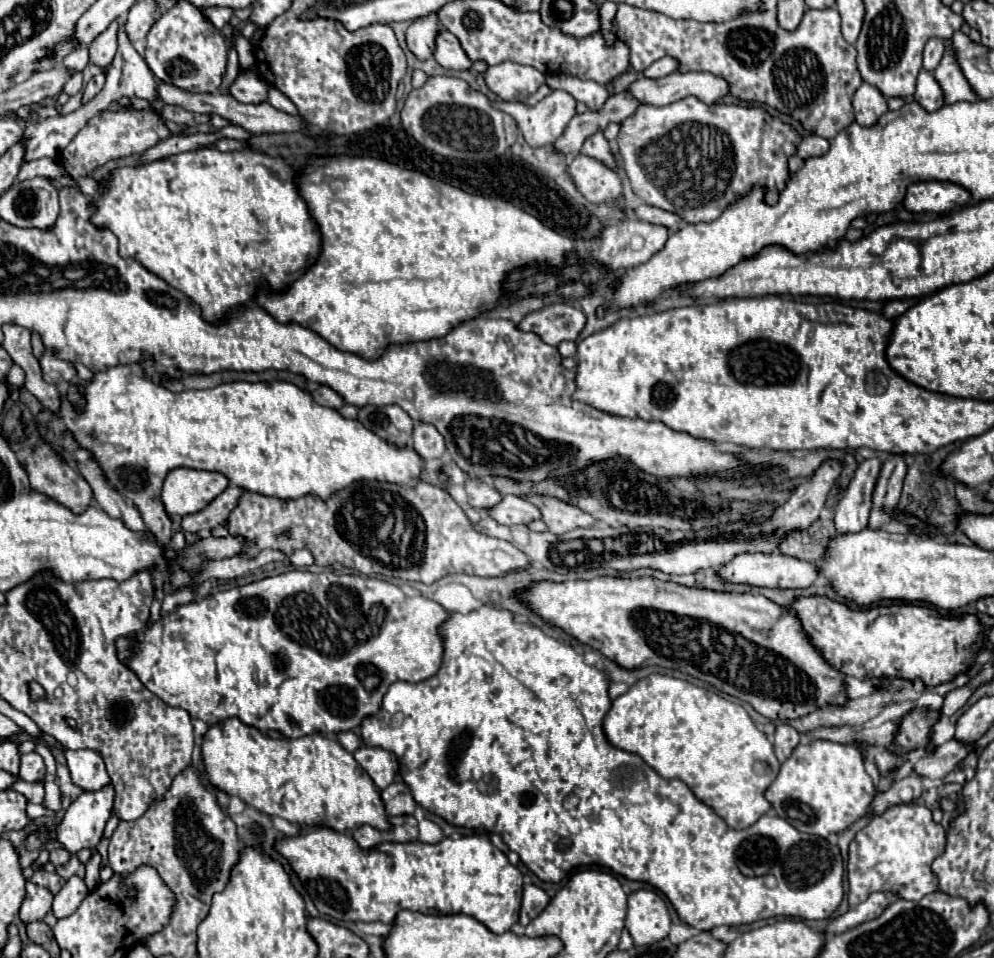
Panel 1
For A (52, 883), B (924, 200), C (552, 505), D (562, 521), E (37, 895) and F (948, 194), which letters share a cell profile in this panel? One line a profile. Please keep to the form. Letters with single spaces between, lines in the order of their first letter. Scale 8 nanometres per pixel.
A
B F
C D
E

